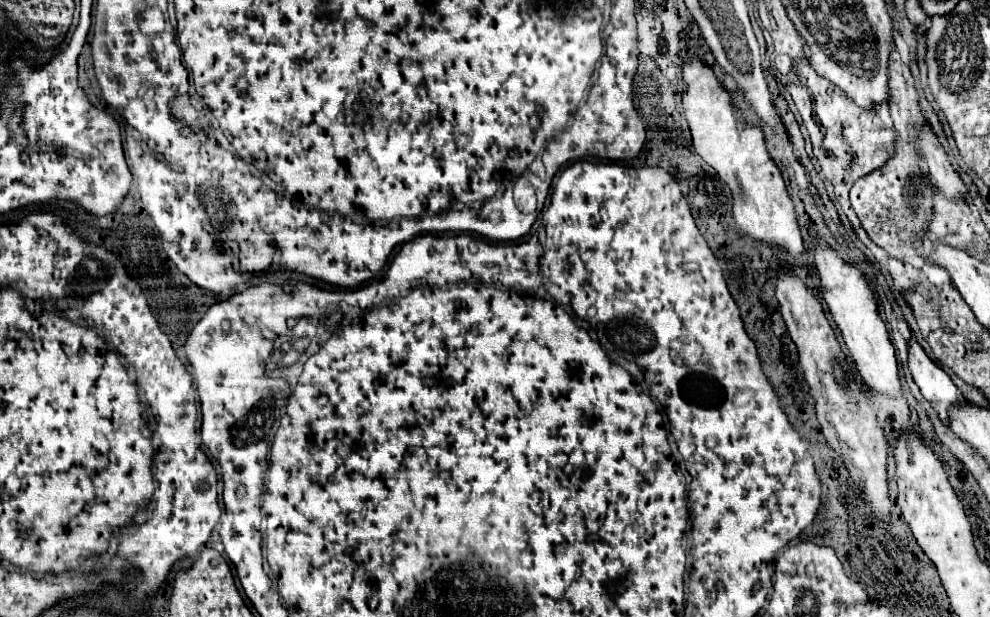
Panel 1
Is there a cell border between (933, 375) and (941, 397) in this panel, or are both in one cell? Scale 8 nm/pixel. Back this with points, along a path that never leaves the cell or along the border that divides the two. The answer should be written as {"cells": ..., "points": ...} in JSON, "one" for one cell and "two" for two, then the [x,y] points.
{"cells":"one","points":[[938,385]]}

